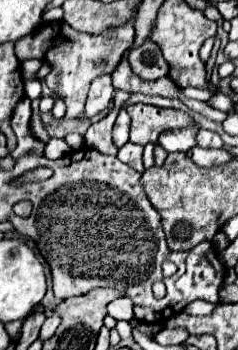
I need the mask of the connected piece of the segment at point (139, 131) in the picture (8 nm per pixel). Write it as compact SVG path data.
M129 105L127 113L131 115L131 141L139 145L155 145L155 165L165 163L167 151L159 147L157 137L167 129L181 129L191 125L191 117L179 109L159 109L153 105Z

